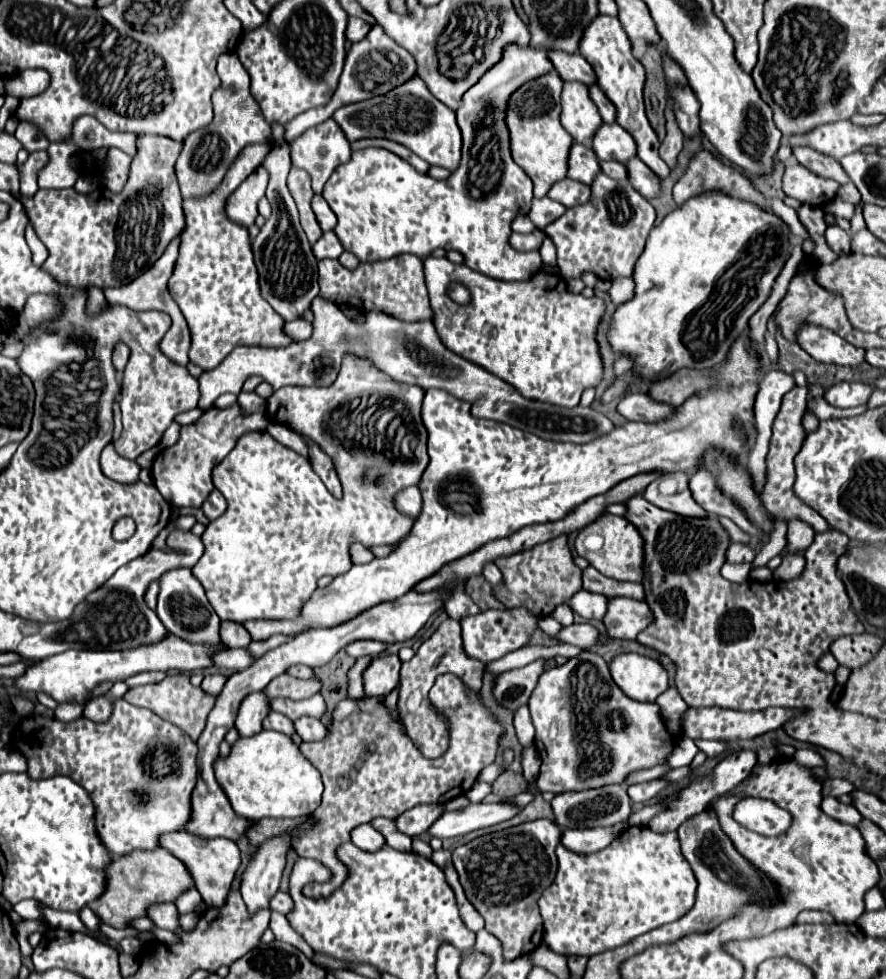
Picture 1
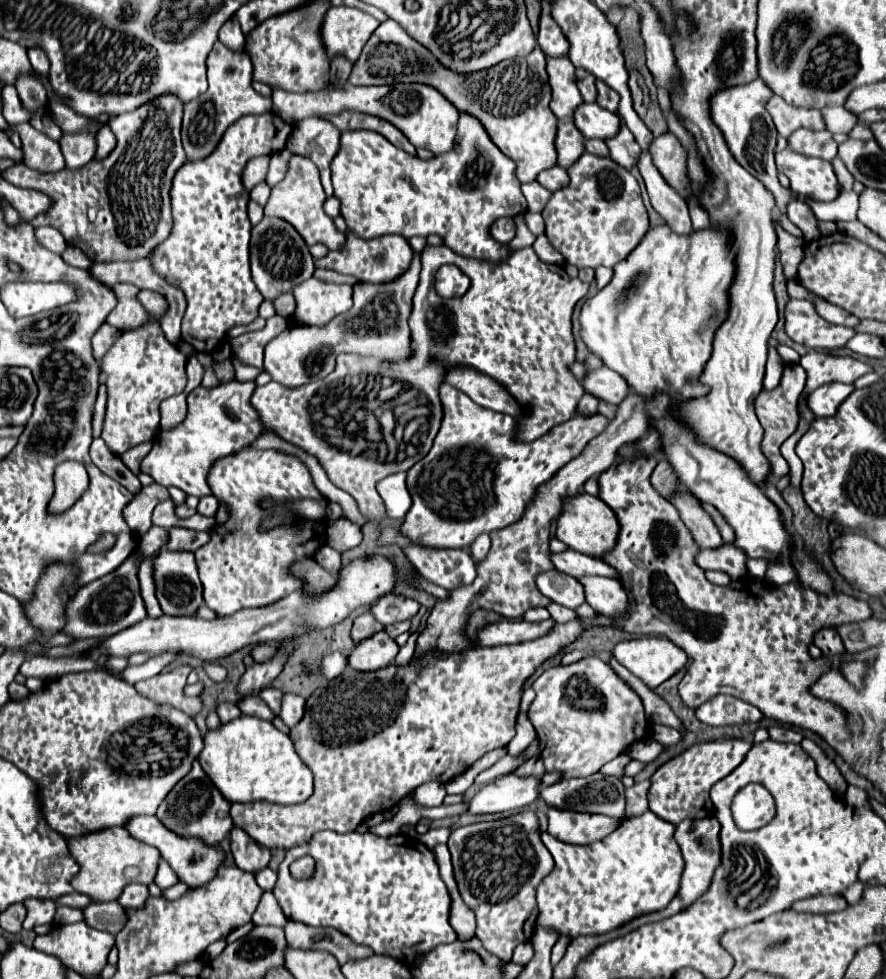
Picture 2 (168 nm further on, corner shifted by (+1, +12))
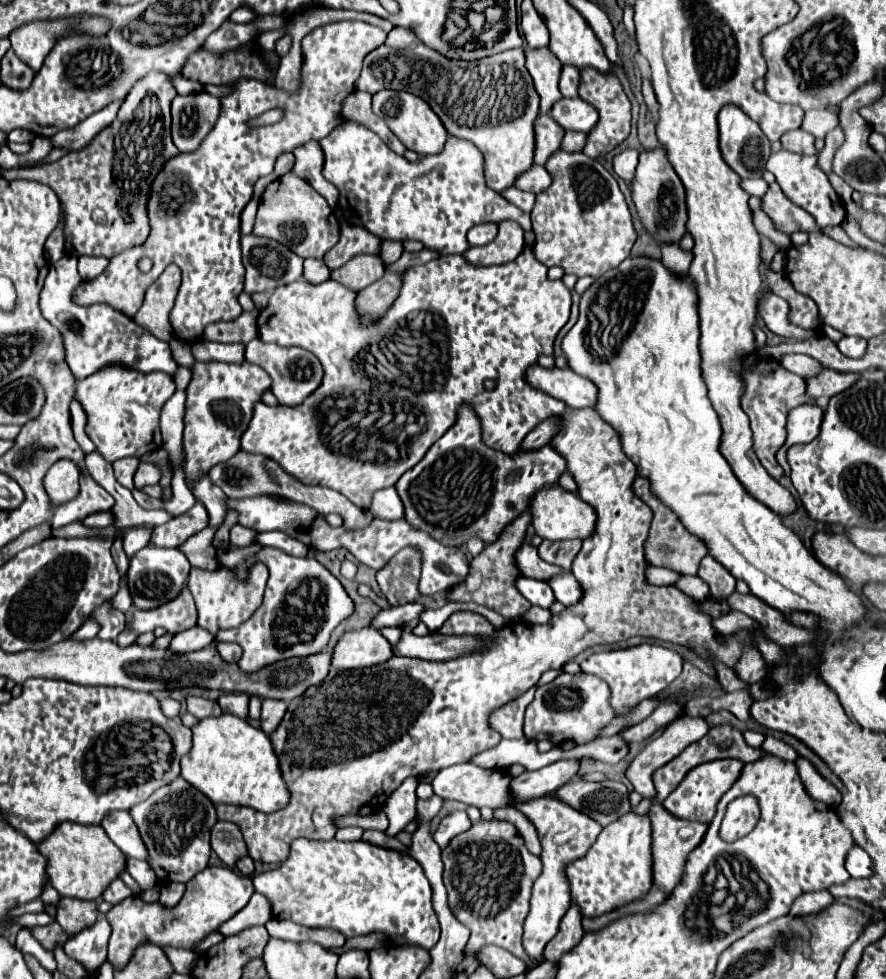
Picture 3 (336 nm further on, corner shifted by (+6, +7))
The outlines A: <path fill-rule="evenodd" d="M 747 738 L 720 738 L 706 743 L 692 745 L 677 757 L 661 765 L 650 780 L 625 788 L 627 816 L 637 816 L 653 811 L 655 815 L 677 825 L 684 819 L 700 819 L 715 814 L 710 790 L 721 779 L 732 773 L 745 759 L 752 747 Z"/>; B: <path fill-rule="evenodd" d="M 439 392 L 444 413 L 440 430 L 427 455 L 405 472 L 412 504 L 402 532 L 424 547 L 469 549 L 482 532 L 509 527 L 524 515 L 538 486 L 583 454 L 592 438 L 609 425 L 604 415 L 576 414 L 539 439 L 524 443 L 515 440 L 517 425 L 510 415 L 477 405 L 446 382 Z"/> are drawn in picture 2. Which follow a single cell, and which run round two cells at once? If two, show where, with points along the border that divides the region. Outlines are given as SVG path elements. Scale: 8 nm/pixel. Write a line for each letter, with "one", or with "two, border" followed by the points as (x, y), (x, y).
A: two, border (650, 779), (647, 792), (649, 809)
B: one

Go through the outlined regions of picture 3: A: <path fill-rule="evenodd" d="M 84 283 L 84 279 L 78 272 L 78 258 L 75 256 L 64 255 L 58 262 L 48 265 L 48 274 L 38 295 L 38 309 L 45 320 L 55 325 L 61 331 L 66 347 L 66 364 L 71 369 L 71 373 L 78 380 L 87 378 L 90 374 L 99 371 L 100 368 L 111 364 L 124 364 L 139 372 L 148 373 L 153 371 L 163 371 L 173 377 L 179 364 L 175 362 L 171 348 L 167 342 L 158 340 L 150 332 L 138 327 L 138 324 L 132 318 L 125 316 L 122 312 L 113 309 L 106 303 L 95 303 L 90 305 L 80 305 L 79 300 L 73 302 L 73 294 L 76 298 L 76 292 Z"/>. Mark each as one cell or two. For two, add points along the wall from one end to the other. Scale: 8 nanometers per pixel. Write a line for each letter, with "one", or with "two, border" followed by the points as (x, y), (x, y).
A: one

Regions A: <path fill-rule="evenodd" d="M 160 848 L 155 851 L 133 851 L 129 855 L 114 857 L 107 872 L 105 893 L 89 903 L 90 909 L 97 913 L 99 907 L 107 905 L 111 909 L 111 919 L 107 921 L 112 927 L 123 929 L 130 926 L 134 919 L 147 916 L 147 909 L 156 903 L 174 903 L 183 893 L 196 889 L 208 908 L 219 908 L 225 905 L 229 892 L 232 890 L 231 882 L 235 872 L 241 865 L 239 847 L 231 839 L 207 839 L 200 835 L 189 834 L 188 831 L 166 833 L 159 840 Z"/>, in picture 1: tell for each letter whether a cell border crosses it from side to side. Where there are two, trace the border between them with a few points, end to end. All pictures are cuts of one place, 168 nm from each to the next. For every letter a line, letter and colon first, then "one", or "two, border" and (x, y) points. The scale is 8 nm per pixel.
A: two, border (160, 848), (165, 848), (174, 854), (186, 866), (196, 888)

